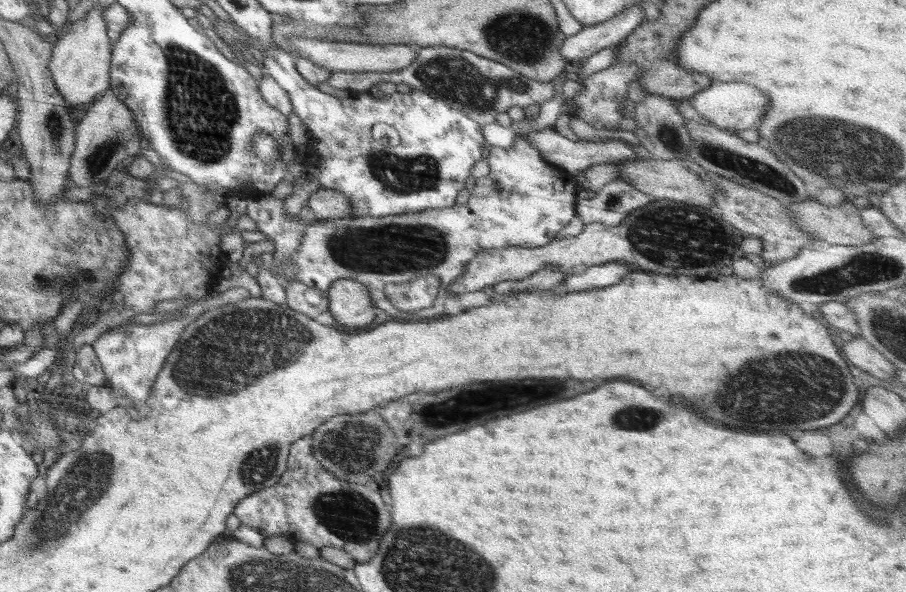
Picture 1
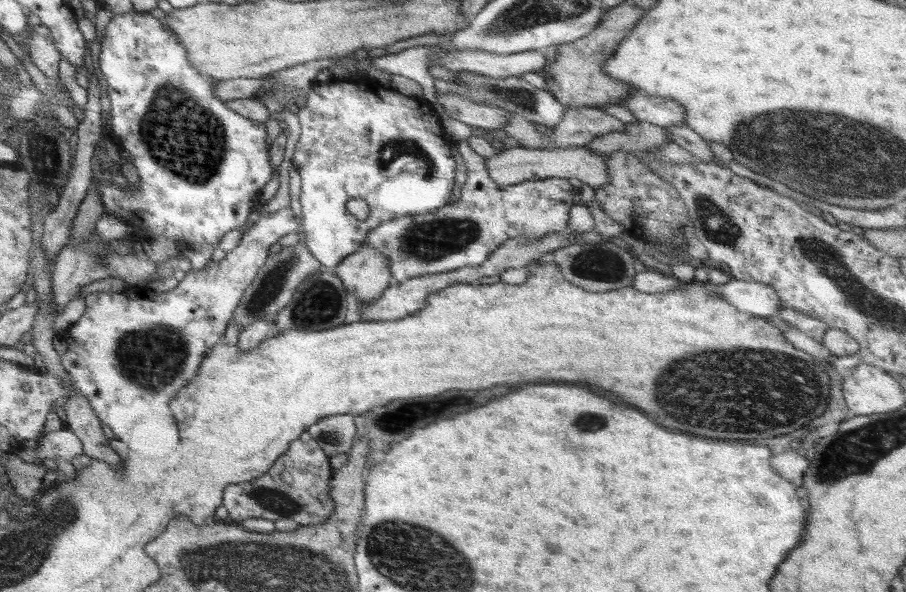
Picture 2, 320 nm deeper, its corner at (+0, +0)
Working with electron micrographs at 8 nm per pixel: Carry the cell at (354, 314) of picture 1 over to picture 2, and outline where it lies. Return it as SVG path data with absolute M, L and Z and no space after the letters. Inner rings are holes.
M362 245L335 267L346 294L354 294L361 304L376 300L392 284L389 260L374 247Z

